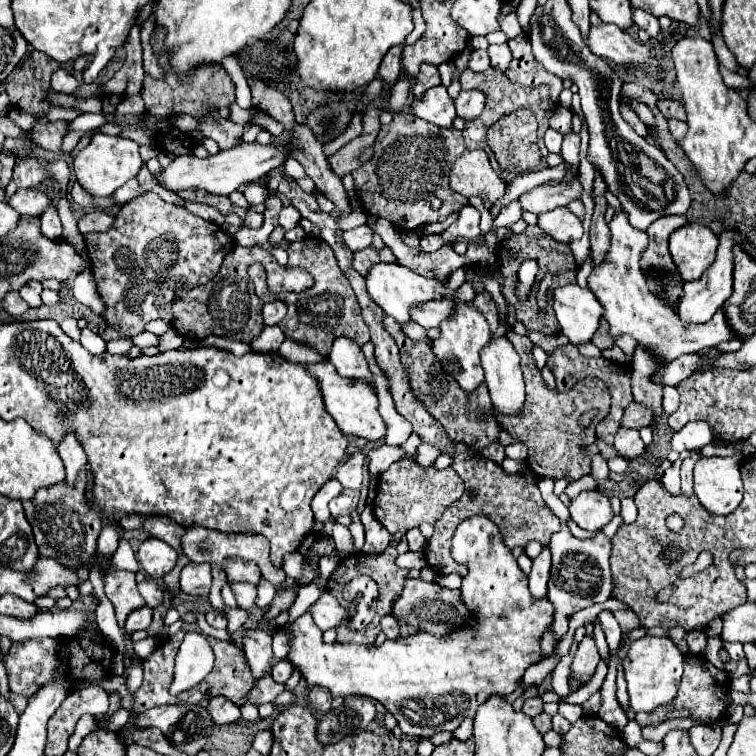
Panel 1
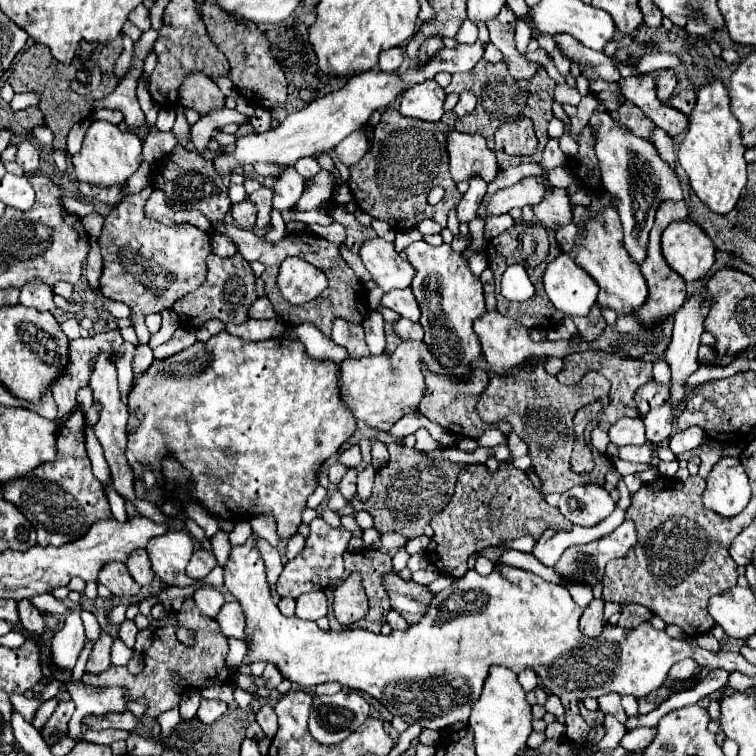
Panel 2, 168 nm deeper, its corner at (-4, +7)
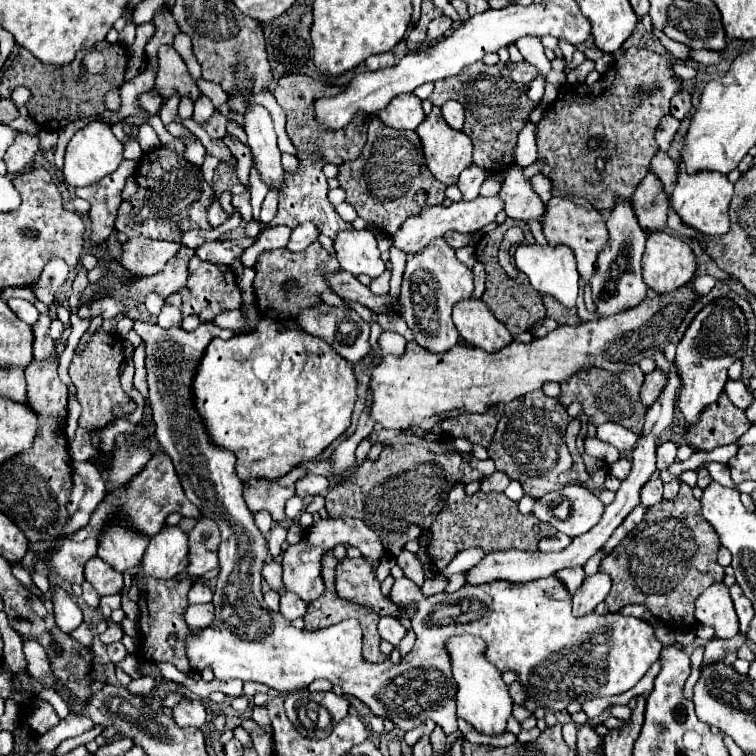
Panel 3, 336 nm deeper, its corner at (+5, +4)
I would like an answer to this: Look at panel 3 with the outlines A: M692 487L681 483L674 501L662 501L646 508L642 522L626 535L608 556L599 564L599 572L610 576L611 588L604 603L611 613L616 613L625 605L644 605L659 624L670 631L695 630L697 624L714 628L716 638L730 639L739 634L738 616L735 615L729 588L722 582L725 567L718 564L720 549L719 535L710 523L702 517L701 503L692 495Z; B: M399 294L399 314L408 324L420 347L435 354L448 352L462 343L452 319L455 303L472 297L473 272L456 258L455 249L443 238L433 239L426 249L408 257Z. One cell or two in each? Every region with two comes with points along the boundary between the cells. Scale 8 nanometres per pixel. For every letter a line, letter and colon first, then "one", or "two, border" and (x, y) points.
A: two, border (721, 582), (712, 582), (695, 599), (694, 615), (697, 623)
B: one

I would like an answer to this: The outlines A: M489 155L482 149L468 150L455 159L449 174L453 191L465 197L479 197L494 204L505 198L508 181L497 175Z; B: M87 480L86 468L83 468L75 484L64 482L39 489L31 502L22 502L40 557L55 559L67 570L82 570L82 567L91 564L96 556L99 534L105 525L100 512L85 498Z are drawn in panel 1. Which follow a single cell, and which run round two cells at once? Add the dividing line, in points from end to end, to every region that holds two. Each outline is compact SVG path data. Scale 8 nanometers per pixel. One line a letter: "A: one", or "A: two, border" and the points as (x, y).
A: one
B: one

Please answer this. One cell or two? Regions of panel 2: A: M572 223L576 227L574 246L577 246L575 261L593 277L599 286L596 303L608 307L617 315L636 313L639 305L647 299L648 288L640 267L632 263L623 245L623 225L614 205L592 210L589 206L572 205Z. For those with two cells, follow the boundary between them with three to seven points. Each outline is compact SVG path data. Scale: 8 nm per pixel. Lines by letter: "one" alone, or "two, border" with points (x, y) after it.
A: one

